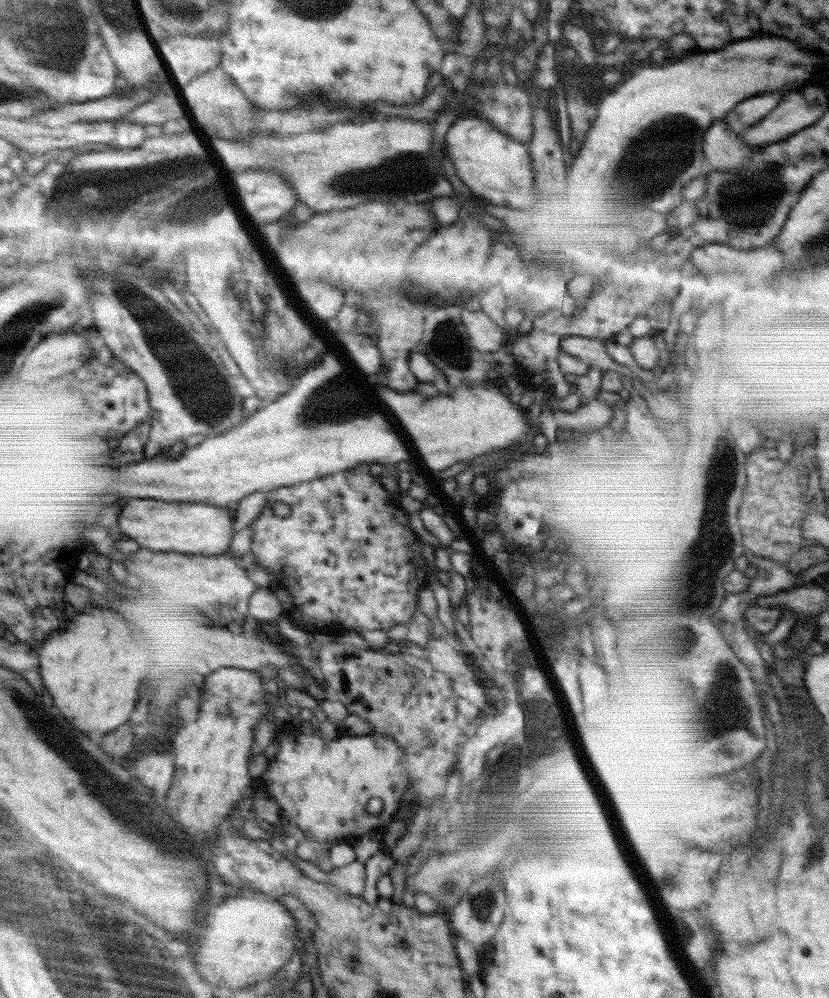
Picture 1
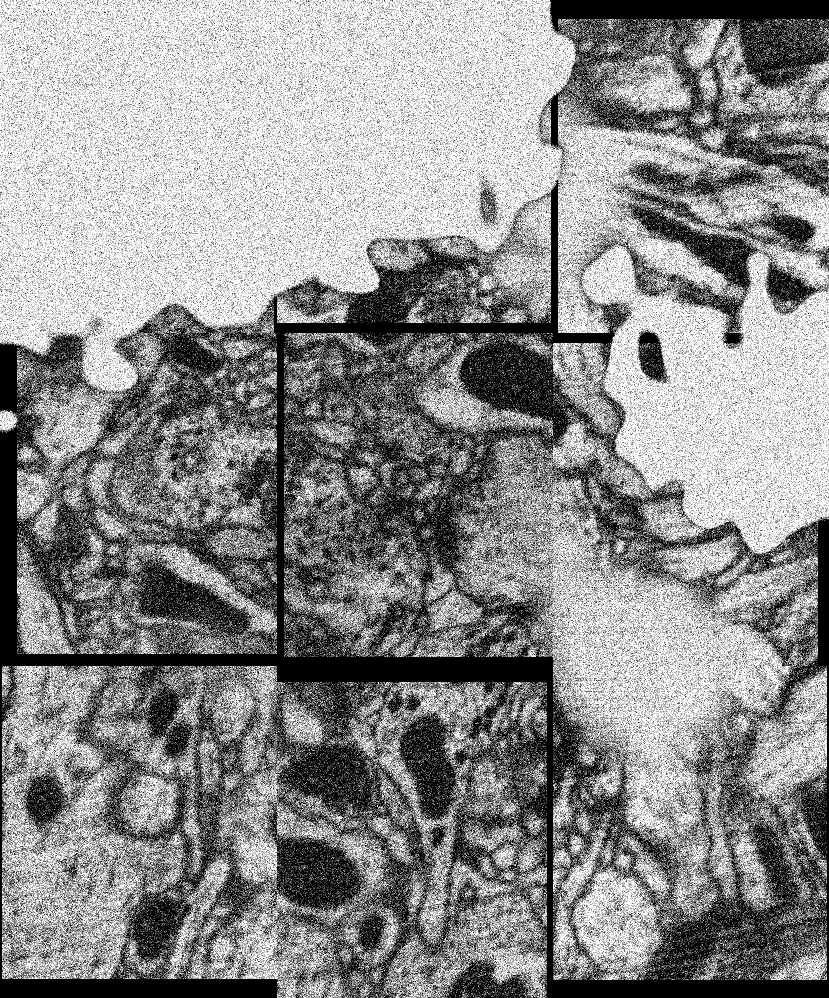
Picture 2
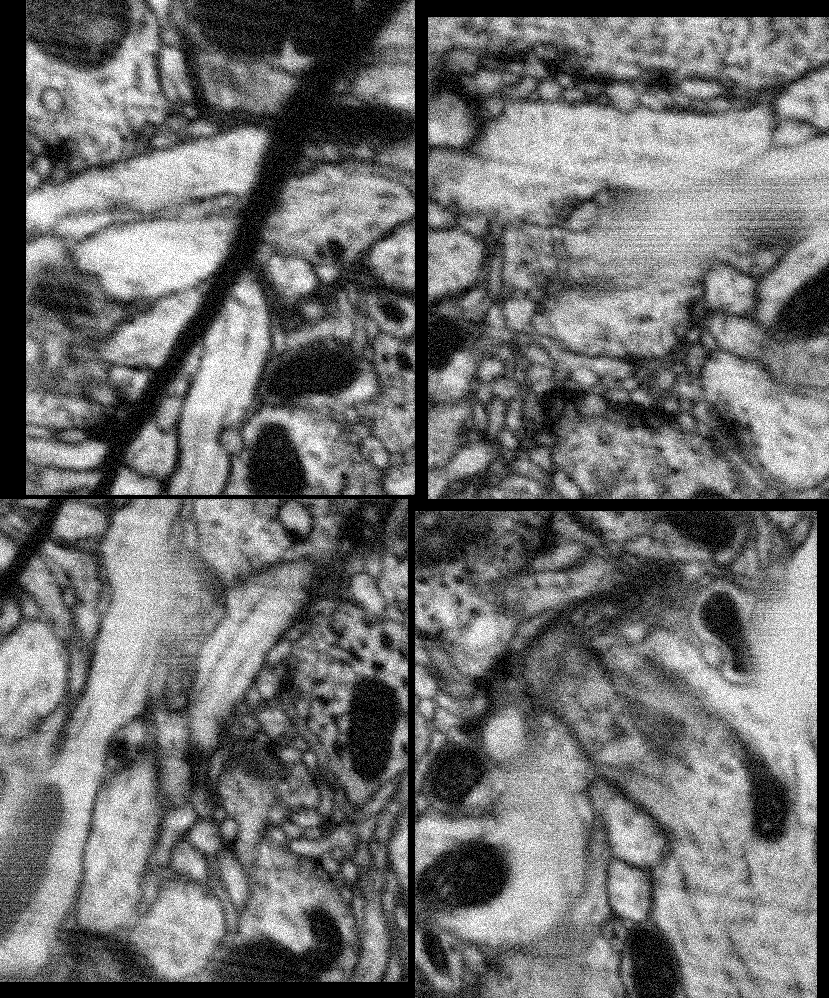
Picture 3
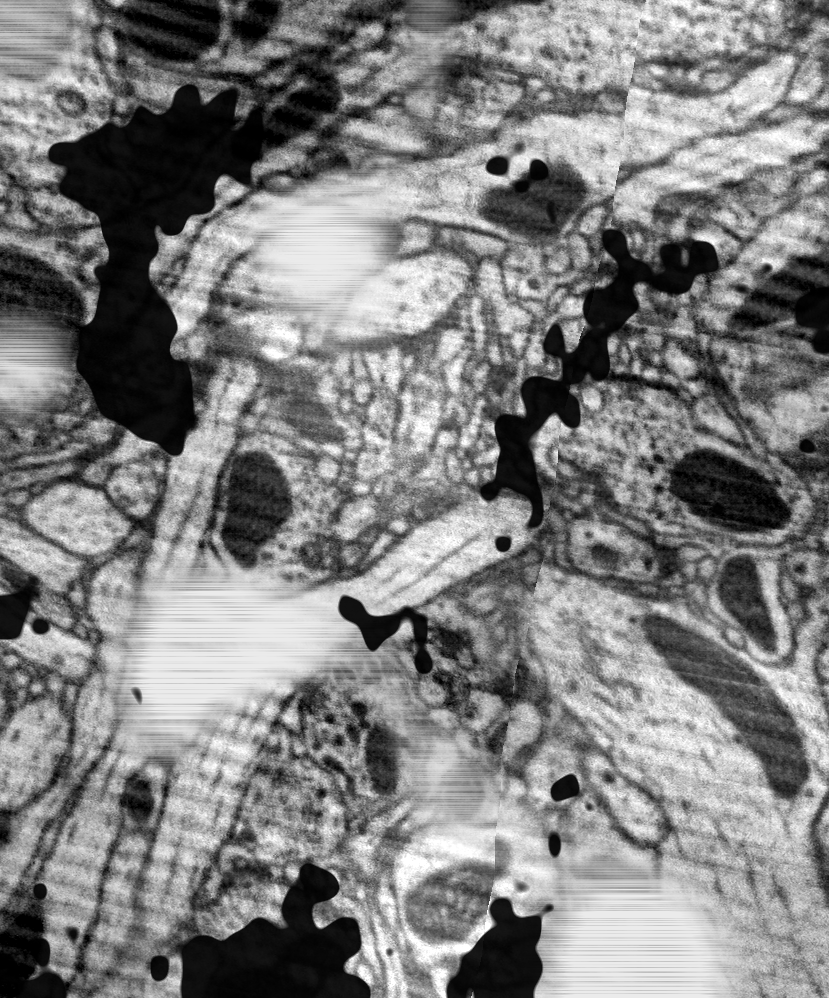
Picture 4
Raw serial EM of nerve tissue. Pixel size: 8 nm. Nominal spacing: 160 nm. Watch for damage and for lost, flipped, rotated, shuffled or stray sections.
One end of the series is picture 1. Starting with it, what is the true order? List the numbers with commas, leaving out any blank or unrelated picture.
1, 2, 3, 4

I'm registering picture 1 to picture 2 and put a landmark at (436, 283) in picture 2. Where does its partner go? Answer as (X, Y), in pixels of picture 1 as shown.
(382, 329)

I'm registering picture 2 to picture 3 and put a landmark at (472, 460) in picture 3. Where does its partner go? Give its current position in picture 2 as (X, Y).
(367, 441)

